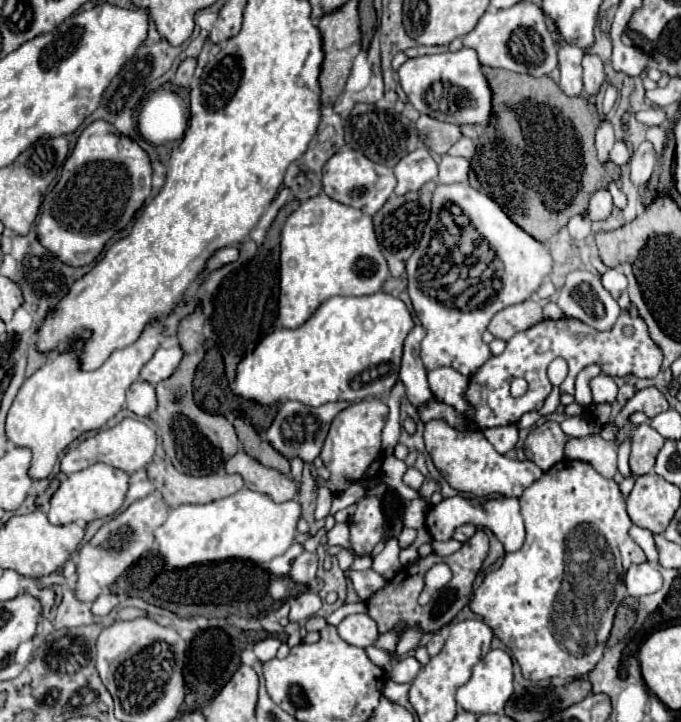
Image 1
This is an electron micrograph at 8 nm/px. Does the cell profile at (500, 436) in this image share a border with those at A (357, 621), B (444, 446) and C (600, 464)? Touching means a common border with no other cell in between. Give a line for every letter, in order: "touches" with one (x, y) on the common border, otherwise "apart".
A: apart
B: touches (492, 444)
C: apart

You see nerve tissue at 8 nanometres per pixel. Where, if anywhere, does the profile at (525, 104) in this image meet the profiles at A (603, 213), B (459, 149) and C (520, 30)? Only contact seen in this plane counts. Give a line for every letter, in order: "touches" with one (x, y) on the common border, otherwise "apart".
A: touches (591, 197)
B: touches (475, 147)
C: touches (516, 72)

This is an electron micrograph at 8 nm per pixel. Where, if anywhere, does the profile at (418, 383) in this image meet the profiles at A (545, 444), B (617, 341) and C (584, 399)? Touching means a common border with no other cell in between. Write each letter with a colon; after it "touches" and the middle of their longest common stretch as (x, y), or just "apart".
A: apart
B: touches (425, 401)
C: apart

